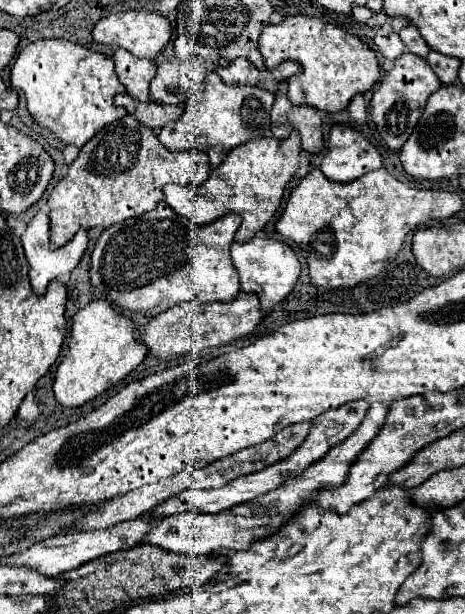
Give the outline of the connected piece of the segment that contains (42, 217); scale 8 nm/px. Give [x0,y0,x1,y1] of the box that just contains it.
[22,211,88,295]

